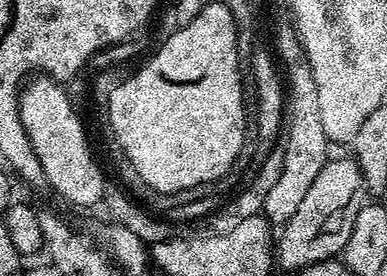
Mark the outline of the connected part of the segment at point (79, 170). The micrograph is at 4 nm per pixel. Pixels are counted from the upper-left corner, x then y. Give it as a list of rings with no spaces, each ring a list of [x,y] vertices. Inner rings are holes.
[[[38,75],[30,79],[21,89],[21,121],[31,138],[31,146],[43,166],[49,179],[49,188],[57,191],[65,200],[78,204],[81,208],[89,208],[92,204],[100,205],[105,199],[107,185],[105,176],[99,165],[93,161],[93,152],[89,149],[89,140],[85,137],[85,128],[81,125],[82,117],[71,108],[66,89],[56,80]]]

